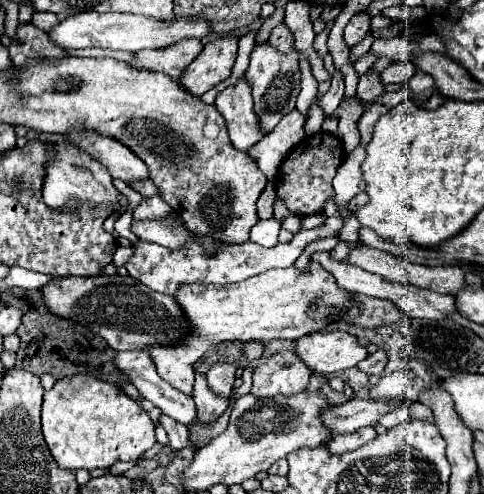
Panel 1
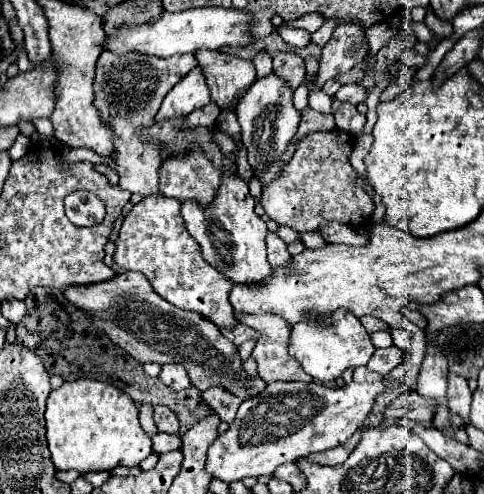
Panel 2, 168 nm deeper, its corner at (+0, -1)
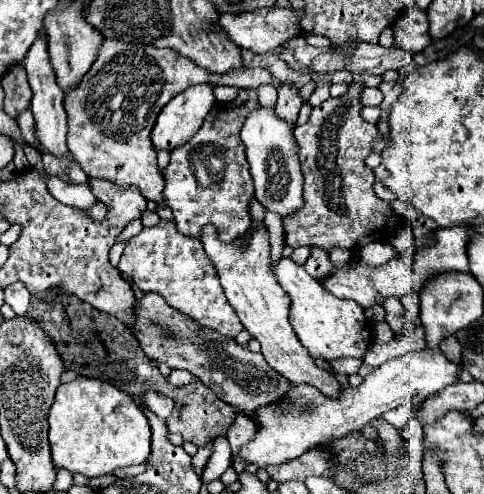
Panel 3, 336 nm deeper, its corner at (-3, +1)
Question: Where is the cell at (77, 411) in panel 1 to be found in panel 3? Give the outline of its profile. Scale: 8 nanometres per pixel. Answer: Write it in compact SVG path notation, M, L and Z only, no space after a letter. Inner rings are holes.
M76 377L70 383L62 383L56 391L48 423L52 461L70 473L100 477L120 467L140 465L150 457L150 425L146 415L128 393L108 381Z

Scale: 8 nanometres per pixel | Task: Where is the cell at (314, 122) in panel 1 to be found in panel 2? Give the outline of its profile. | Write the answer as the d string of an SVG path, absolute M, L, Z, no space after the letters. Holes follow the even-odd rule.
M337 27L329 43L321 51L317 88L322 88L327 79L335 79L361 63L369 51L365 31L361 27Z

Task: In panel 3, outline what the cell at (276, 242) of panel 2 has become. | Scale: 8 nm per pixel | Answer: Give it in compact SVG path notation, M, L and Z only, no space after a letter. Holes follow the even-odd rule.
M280 257L280 261L274 265L274 275L292 299L290 323L312 359L318 357L324 361L334 361L344 357L364 359L366 349L372 343L372 331L370 323L364 317L364 309L360 309L360 305L326 293L322 285L306 273L304 265L294 263L290 257Z

